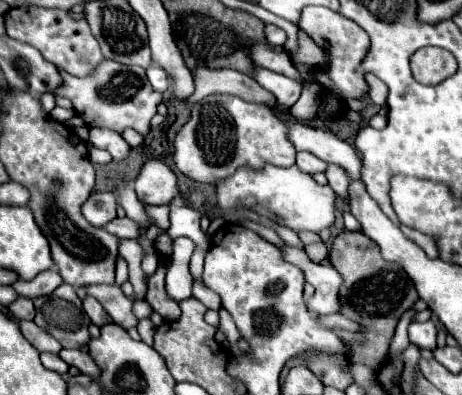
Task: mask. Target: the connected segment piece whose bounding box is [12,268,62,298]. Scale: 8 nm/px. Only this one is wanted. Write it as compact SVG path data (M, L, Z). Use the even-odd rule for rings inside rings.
M52 268L52 270L46 270L46 272L38 274L30 282L18 280L18 282L12 284L12 288L18 292L18 296L24 296L24 298L40 298L40 296L52 294L60 284L62 284L62 278L60 278L58 270Z

